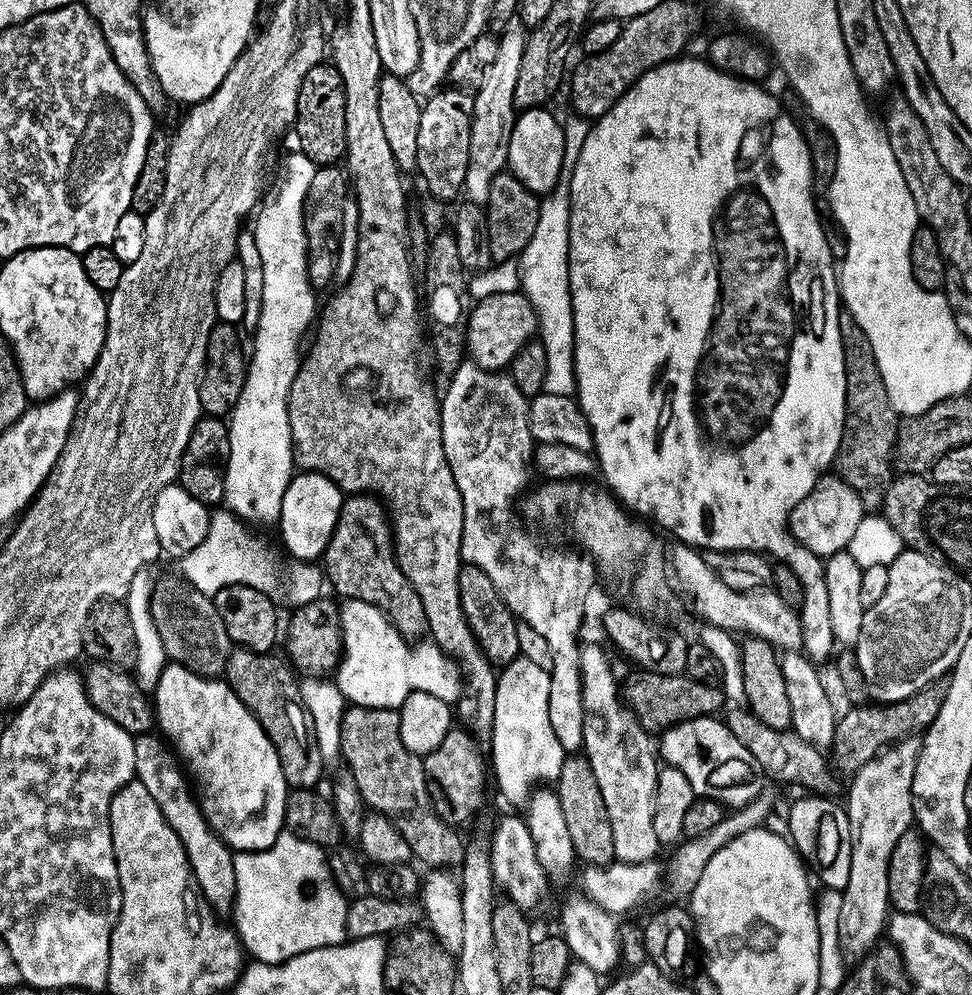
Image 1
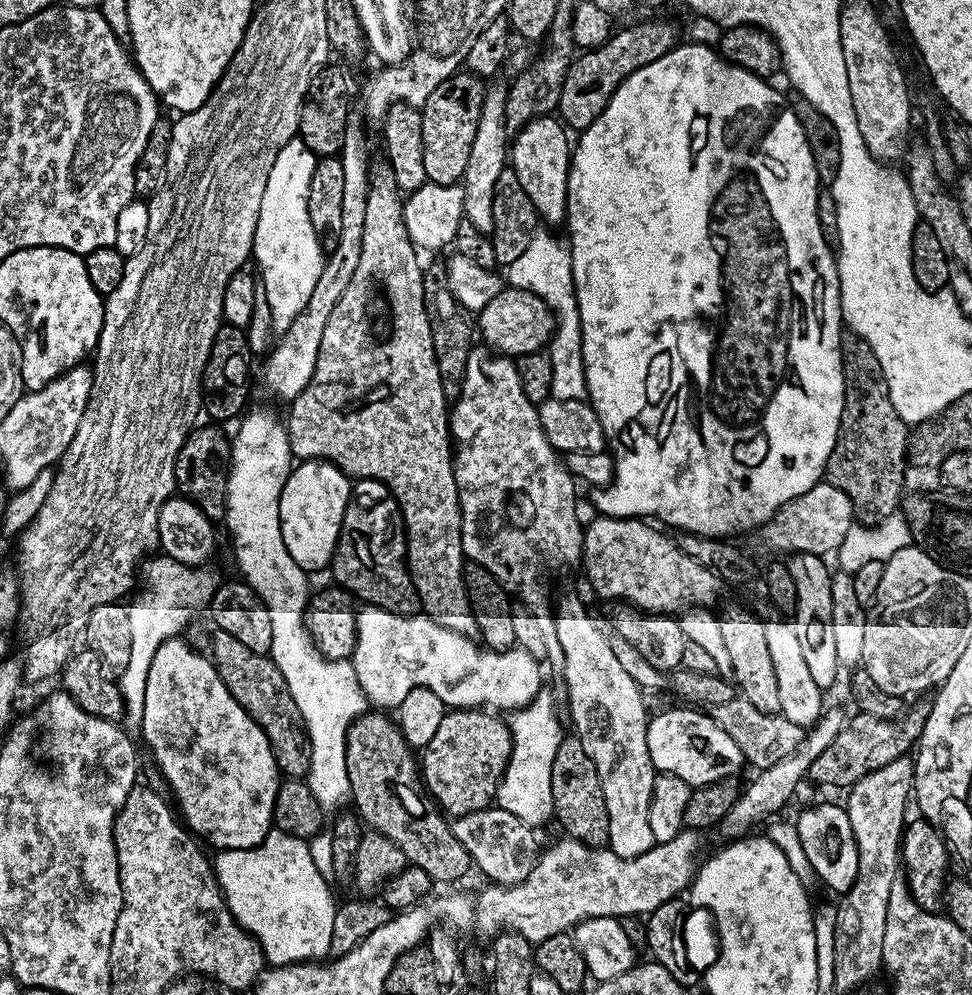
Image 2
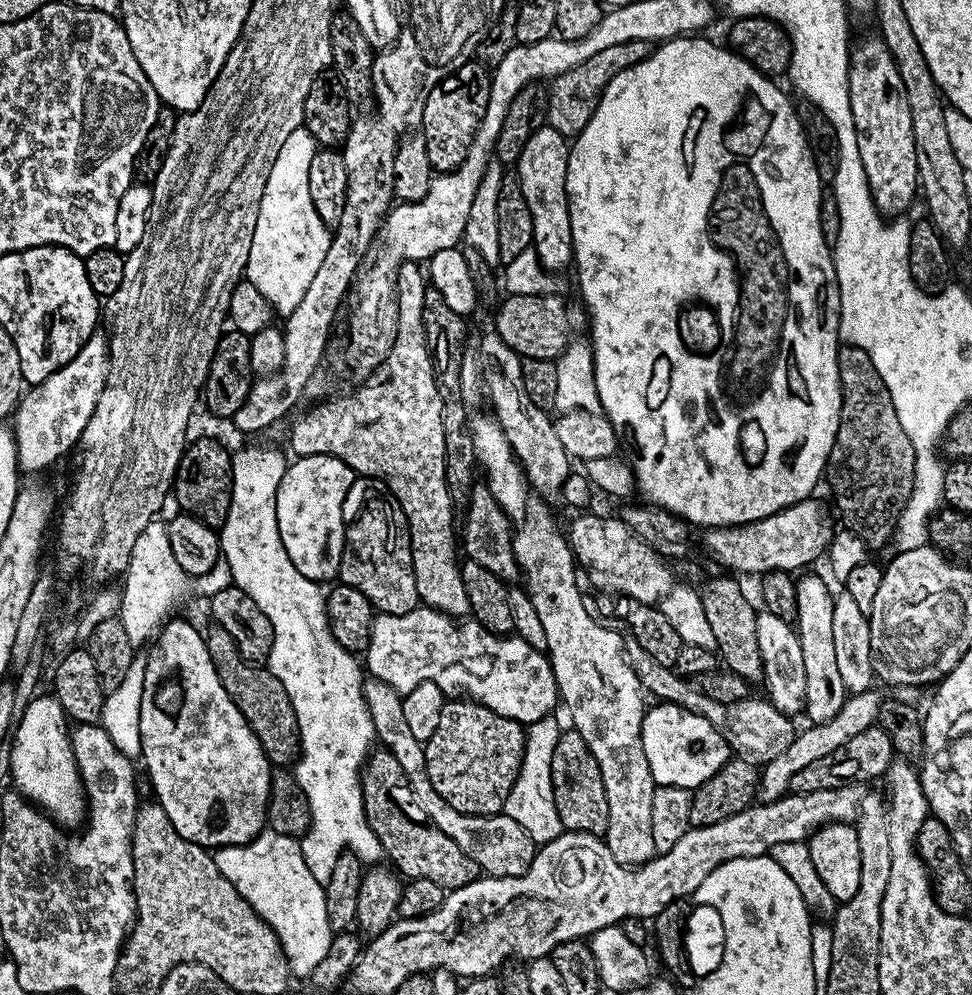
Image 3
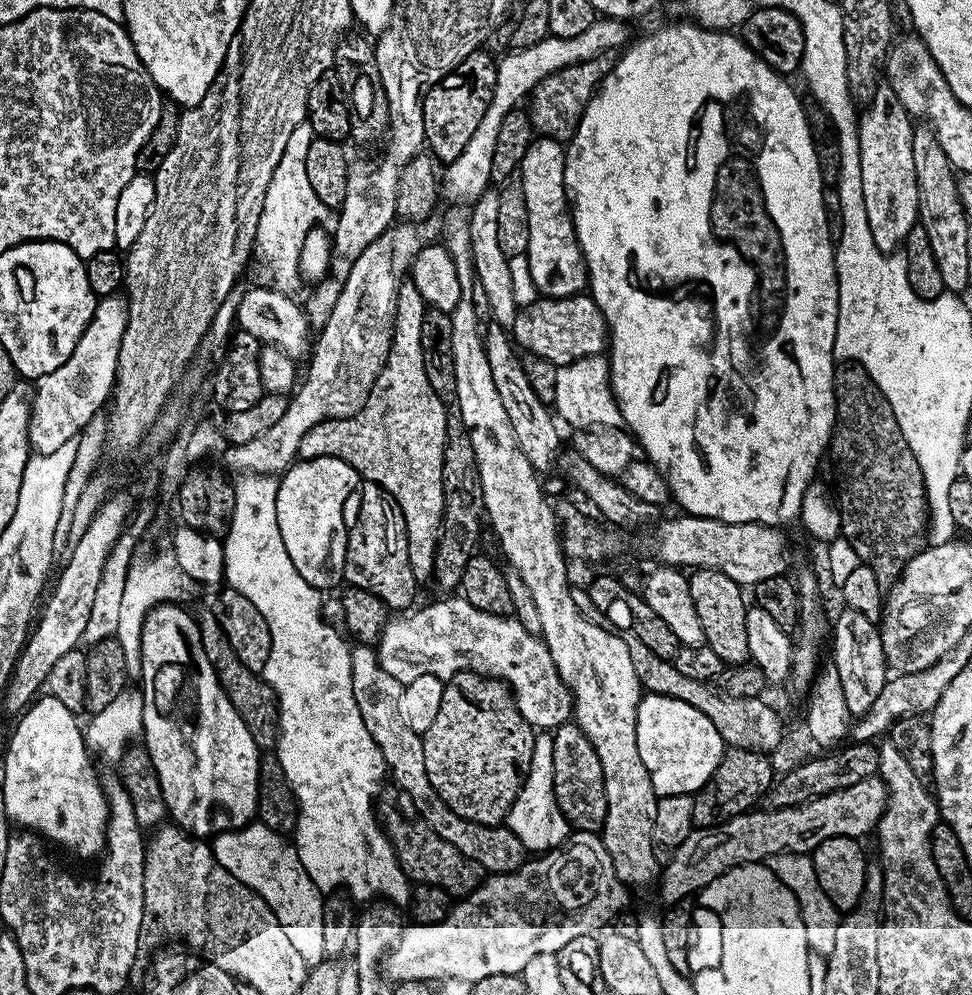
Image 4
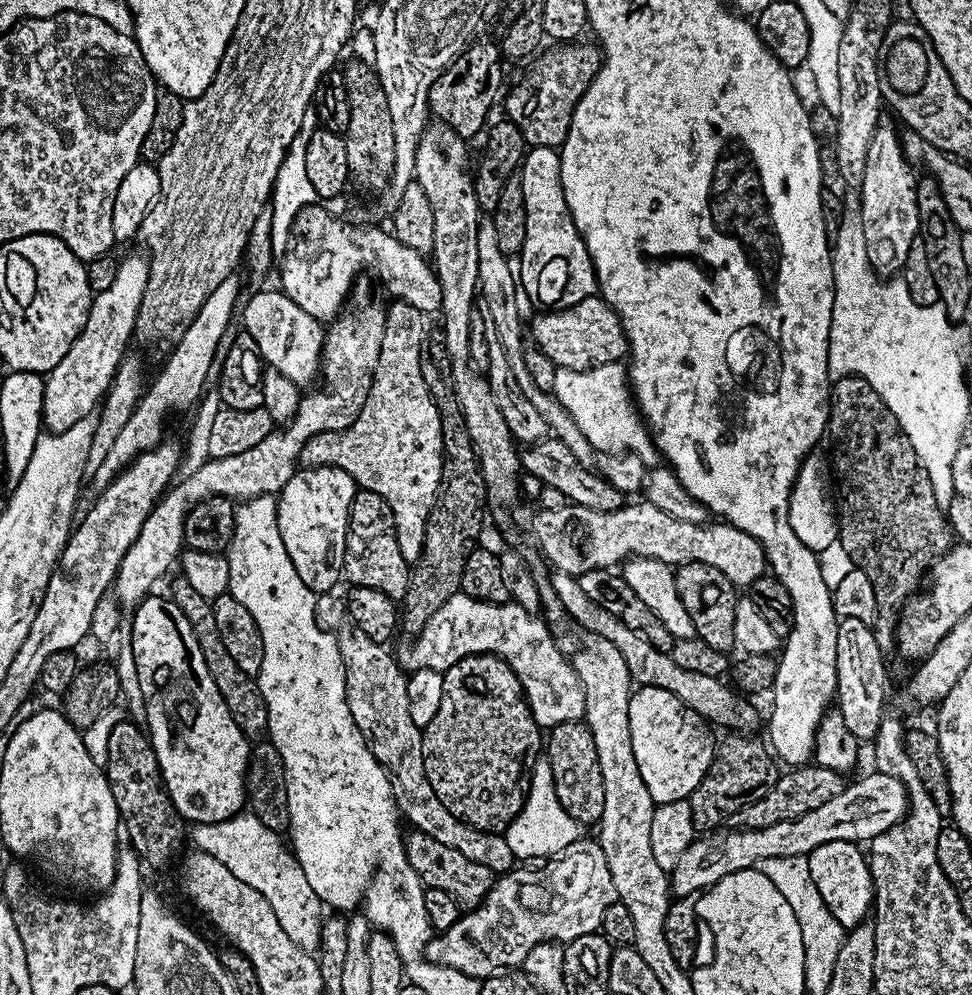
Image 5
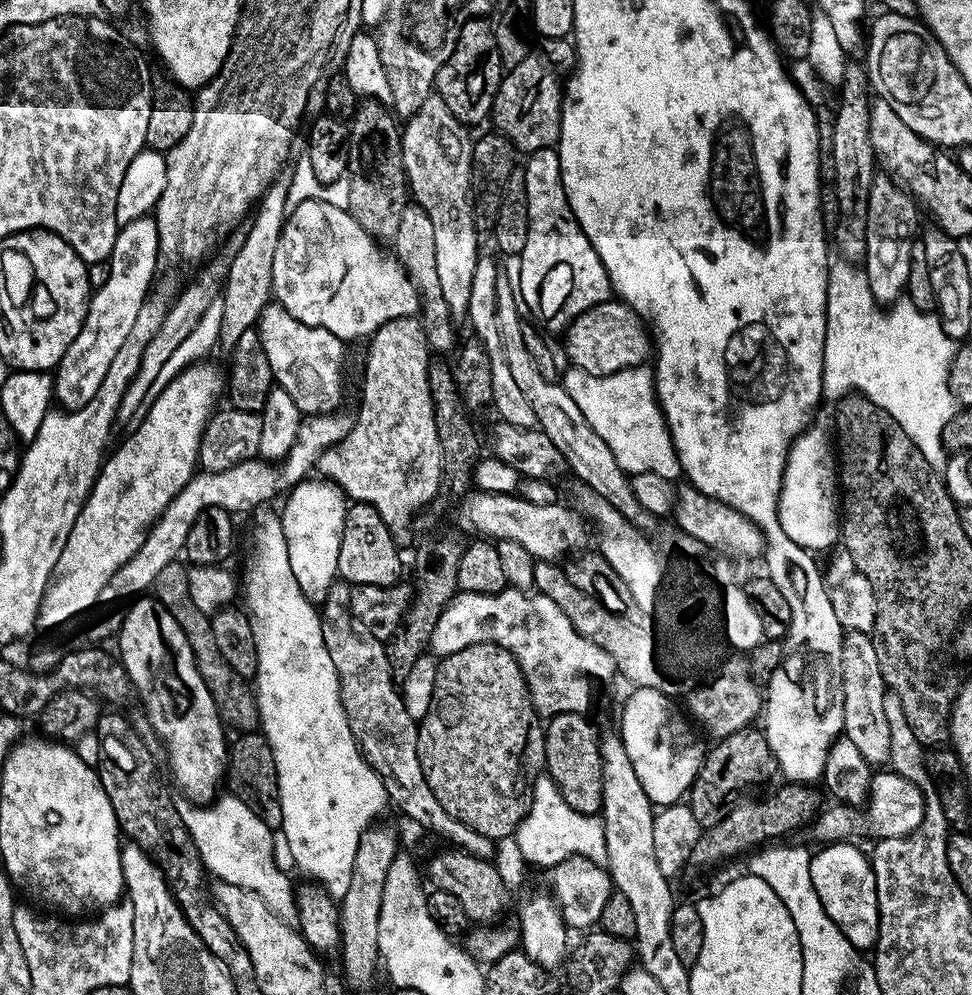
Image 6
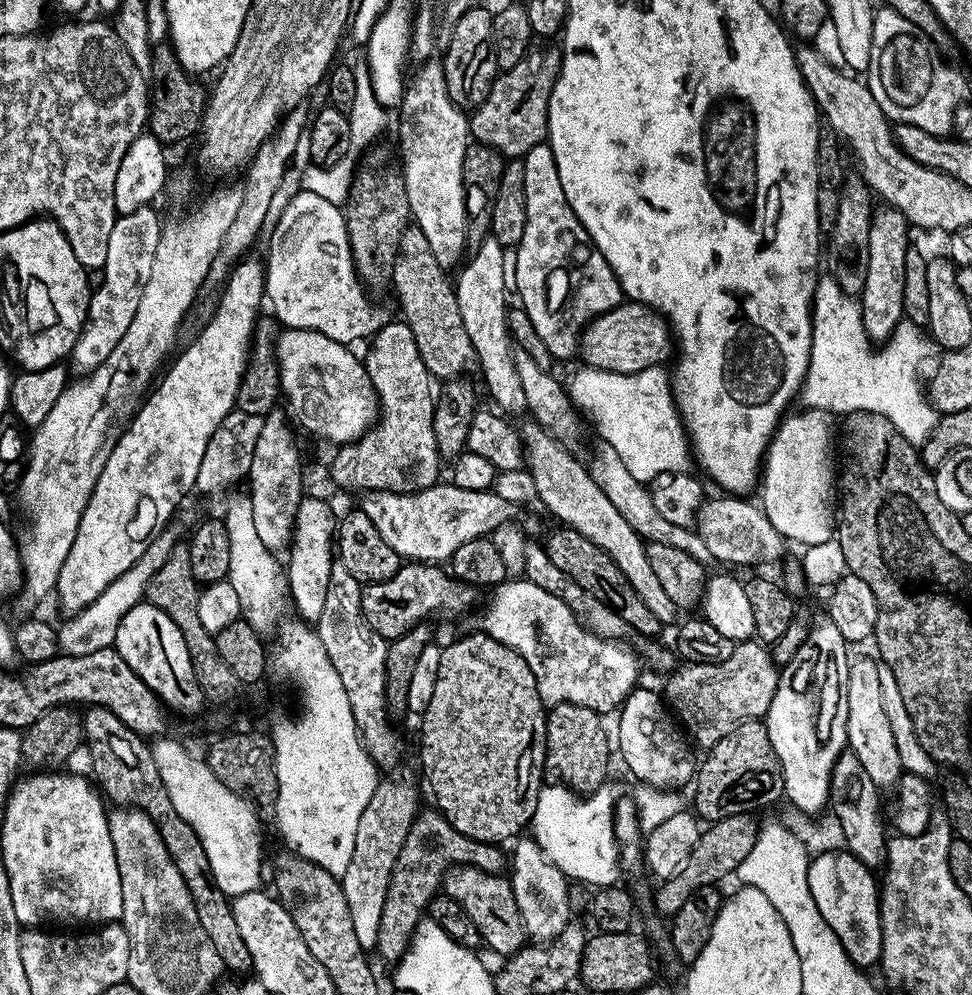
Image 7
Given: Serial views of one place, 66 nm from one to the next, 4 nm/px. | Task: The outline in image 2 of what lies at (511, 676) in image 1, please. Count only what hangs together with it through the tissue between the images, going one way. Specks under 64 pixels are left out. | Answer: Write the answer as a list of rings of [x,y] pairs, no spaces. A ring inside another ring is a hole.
[[[548,686],[524,708],[517,708],[511,713],[512,720],[507,721],[512,732],[512,753],[504,771],[504,777],[496,791],[495,803],[502,810],[510,810],[514,818],[533,826],[544,824],[553,819],[552,811],[552,767],[554,754],[562,739],[560,720],[556,717],[556,700]]]

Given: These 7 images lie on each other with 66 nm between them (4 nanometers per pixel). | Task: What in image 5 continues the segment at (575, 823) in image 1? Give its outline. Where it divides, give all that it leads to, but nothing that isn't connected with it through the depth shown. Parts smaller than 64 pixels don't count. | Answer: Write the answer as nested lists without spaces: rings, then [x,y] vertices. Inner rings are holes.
[[[575,720],[562,722],[551,728],[546,736],[546,759],[550,762],[550,770],[554,778],[558,802],[562,802],[562,810],[566,810],[566,814],[570,814],[570,818],[574,818],[581,826],[599,825],[606,794],[602,786],[602,770],[598,766],[598,750],[594,746],[594,734],[590,734],[588,725],[583,720]]]

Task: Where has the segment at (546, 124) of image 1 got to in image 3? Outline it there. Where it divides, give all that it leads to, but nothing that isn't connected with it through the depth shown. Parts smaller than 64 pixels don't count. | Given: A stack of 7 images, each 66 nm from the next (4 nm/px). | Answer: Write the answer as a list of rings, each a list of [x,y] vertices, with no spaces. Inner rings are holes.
[[[543,127],[537,130],[534,134],[530,134],[530,142],[526,142],[526,146],[522,146],[522,154],[516,159],[514,165],[514,176],[519,181],[519,186],[522,192],[522,198],[526,200],[526,206],[529,207],[530,214],[533,216],[533,240],[531,247],[536,253],[536,257],[540,260],[540,265],[544,267],[549,273],[556,274],[559,268],[564,268],[573,263],[574,257],[572,255],[572,227],[570,226],[570,214],[568,213],[568,195],[564,187],[566,186],[566,170],[568,169],[568,154],[570,151],[569,141],[562,134],[558,134],[558,130],[550,127]]]

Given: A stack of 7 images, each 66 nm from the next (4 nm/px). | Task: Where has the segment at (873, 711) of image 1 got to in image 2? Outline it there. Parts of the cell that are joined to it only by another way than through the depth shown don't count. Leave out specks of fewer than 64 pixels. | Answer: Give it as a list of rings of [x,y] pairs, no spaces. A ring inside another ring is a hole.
[[[928,702],[911,705],[903,717],[897,717],[895,721],[878,719],[861,711],[855,713],[856,716],[850,716],[844,729],[838,732],[838,737],[811,763],[807,775],[809,781],[846,790],[866,774],[907,755],[919,741],[931,709],[932,705]]]

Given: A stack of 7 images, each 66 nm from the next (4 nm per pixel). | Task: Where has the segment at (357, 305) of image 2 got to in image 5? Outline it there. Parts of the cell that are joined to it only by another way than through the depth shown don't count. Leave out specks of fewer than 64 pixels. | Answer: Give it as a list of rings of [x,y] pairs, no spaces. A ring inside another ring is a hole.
[[[396,300],[393,308],[387,309],[384,318],[384,337],[382,338],[382,354],[378,358],[378,366],[374,374],[374,382],[370,386],[370,394],[366,398],[366,406],[362,406],[362,414],[346,430],[341,432],[323,432],[300,451],[299,467],[340,467],[350,474],[357,489],[378,494],[390,506],[398,550],[402,550],[402,558],[410,566],[420,561],[424,549],[424,535],[432,507],[440,495],[440,475],[444,465],[444,447],[442,446],[442,422],[435,402],[430,398],[430,390],[426,390],[426,381],[422,378],[422,366],[418,366],[418,358],[422,350],[422,342],[426,335],[424,329],[425,313],[419,312],[404,300]]]

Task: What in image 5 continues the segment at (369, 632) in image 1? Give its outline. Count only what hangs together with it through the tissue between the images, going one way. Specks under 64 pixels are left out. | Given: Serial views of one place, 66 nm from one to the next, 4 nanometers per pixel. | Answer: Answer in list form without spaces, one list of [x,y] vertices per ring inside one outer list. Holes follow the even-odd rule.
[[[458,591],[422,631],[411,637],[400,649],[395,649],[396,663],[411,674],[429,668],[445,672],[454,662],[467,656],[499,656],[518,674],[518,682],[528,700],[528,708],[541,729],[550,730],[562,722],[584,718],[584,687],[574,670],[571,659],[560,649],[552,637],[549,625],[539,615],[532,615],[522,606],[487,604]]]

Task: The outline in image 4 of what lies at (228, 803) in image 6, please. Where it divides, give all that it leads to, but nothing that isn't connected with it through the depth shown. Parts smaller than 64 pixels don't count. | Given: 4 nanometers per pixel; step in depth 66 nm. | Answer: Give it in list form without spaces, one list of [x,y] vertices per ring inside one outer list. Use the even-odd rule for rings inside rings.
[[[259,822],[248,824],[245,828],[239,828],[237,832],[223,832],[221,836],[215,837],[211,841],[212,853],[216,855],[216,861],[234,878],[238,878],[250,890],[257,892],[261,898],[270,906],[270,910],[278,918],[282,930],[286,930],[286,935],[290,938],[290,943],[298,949],[298,954],[309,966],[316,965],[325,959],[322,950],[322,906],[324,905],[322,893],[314,886],[310,874],[302,866],[298,858],[295,847],[288,844],[281,833],[270,830]]]

